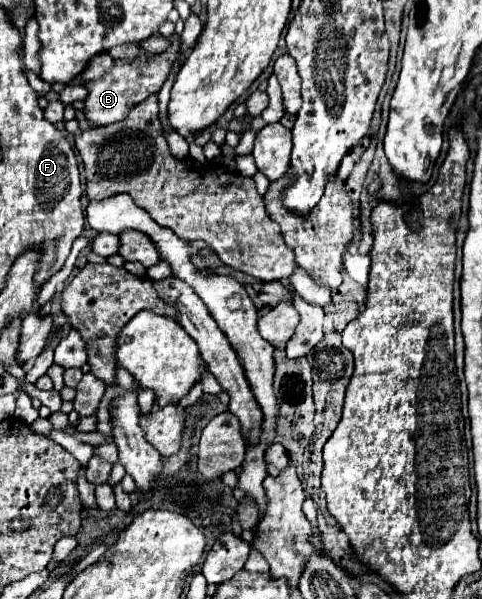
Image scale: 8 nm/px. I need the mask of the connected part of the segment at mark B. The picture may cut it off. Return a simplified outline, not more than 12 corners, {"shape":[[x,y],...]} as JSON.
{"shape":[[180,37],[86,81],[88,121],[110,125],[158,93]]}

